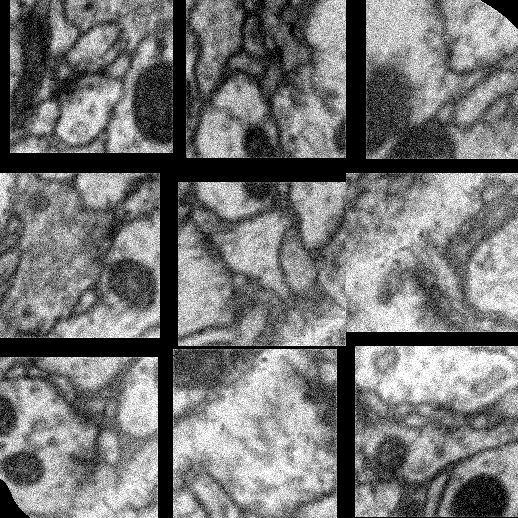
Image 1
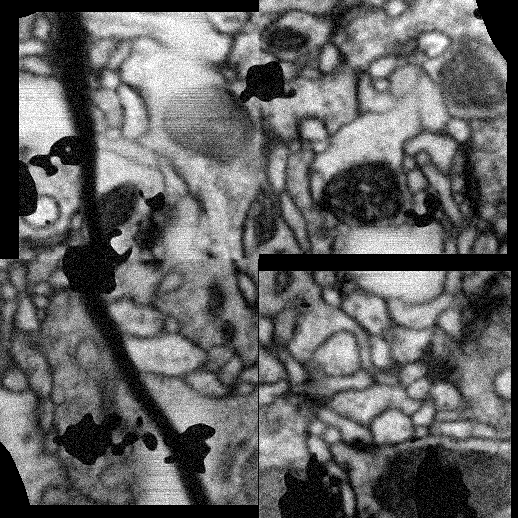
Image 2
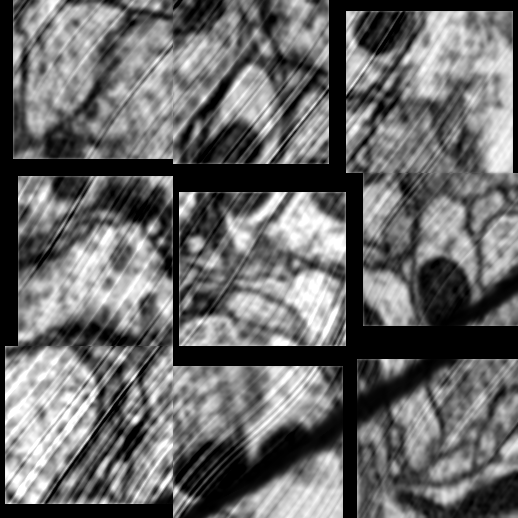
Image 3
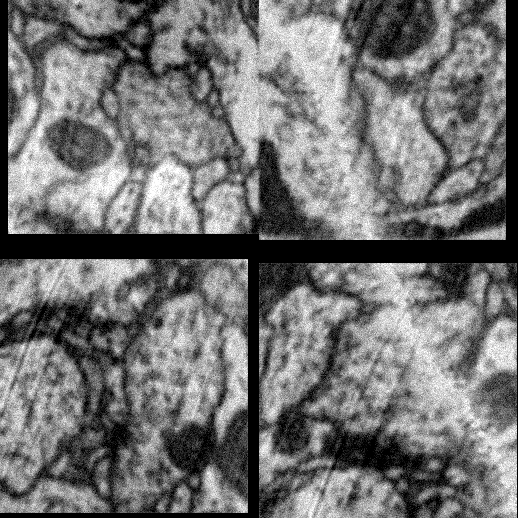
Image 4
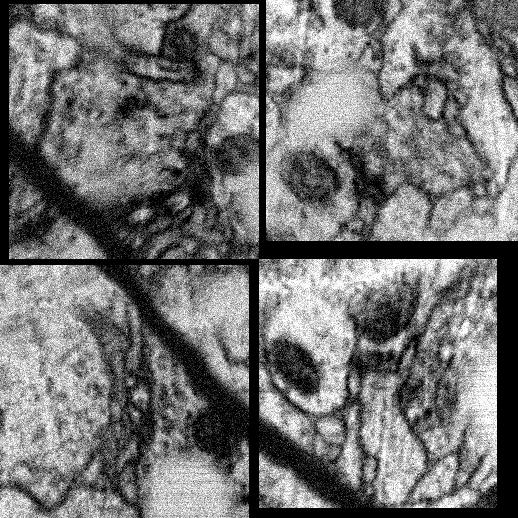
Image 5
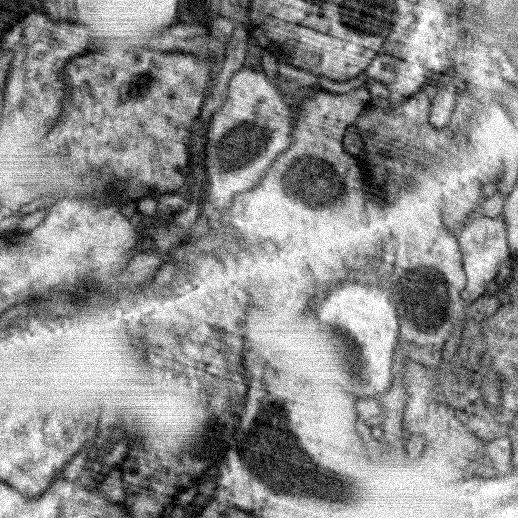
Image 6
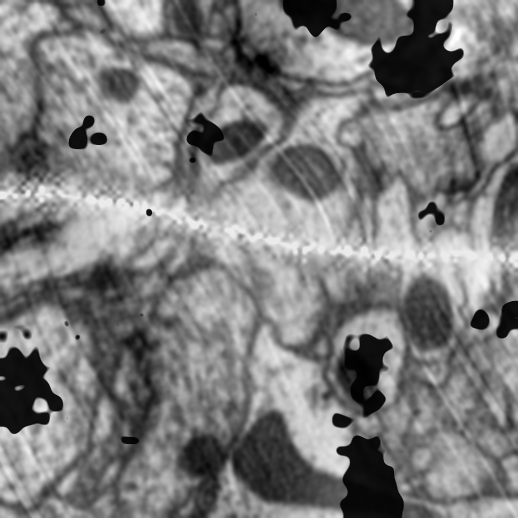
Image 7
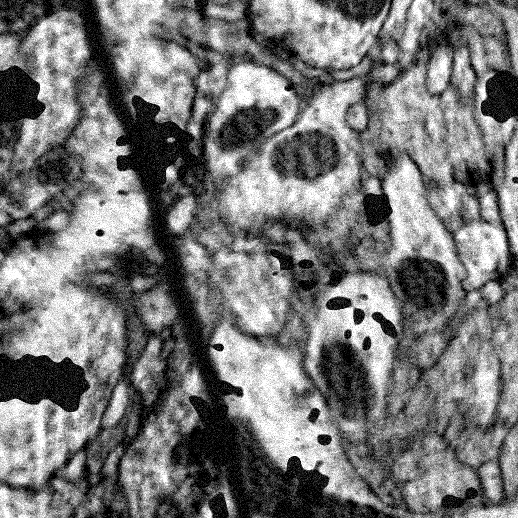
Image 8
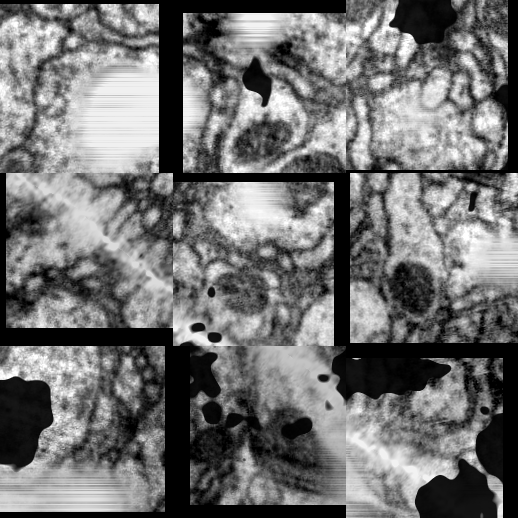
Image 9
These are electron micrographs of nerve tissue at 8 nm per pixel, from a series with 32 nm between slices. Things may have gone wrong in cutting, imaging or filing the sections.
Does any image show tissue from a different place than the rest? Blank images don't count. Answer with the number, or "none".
2

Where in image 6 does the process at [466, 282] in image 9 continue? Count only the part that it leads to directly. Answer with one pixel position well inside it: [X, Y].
[488, 264]

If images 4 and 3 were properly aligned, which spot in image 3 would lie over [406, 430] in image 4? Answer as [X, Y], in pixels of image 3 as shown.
[164, 183]

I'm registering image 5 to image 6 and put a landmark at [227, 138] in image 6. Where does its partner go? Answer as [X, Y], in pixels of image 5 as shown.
[225, 145]

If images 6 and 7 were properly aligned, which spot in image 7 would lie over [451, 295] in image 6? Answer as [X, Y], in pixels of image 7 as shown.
[453, 312]

